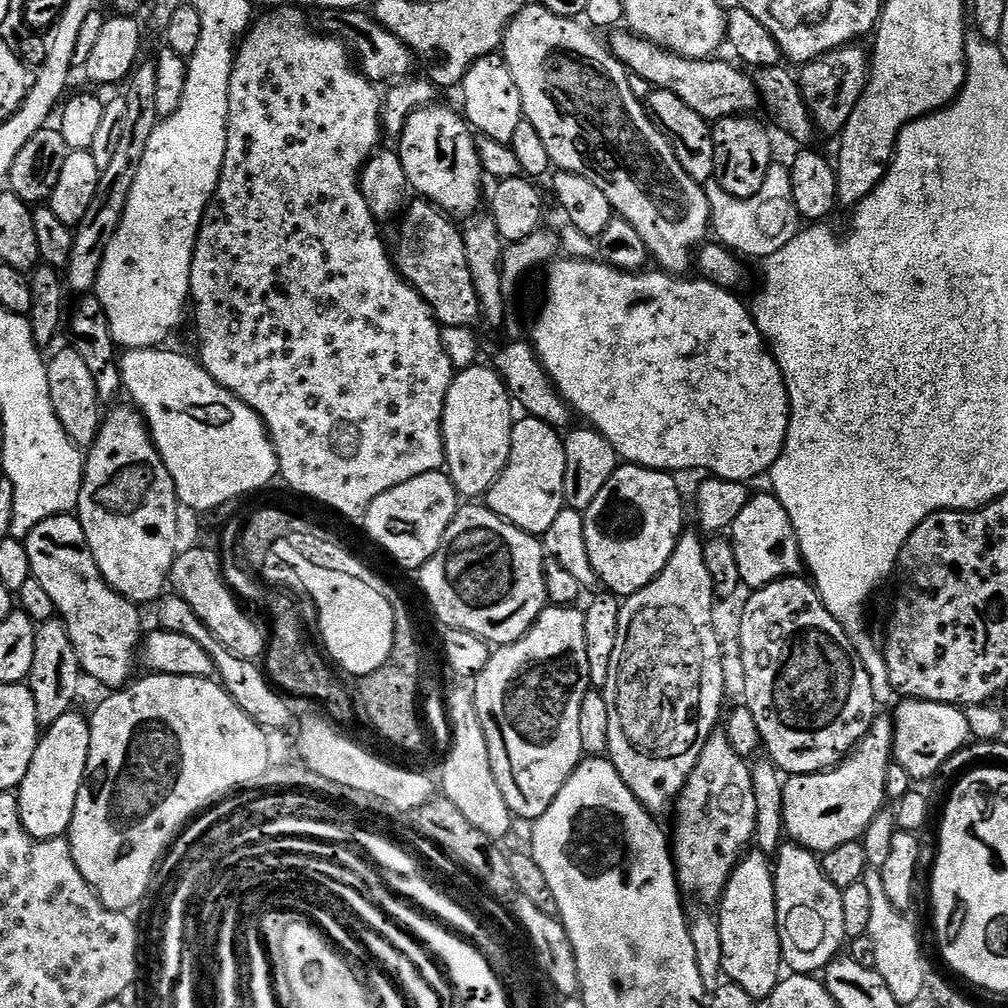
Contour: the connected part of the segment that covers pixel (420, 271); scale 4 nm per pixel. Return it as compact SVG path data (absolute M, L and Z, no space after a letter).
M423 198L413 201L403 213L396 252L394 248L394 267L428 304L432 315L444 328L472 328L475 320L481 319L482 309L466 258L464 232L438 205Z

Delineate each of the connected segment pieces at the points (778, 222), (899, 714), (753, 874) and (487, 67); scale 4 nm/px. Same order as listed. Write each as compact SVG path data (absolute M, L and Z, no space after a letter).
M785 163L772 164L765 184L765 196L739 199L721 186L716 178L708 180L703 189L711 206L710 228L713 235L716 234L715 239L739 255L767 258L786 246L800 231L800 215L793 200L792 173Z
M904 698L894 711L896 737L892 743L895 763L908 776L928 780L955 752L964 748L972 736L964 708L954 704L939 704L929 700Z
M752 850L741 859L718 901L723 975L757 1002L767 1001L782 979L780 935L776 929L776 877L767 855Z
M499 55L483 56L470 66L470 70L464 75L462 89L464 88L463 115L469 125L479 135L494 138L494 142L511 145L514 138L514 130L524 120L524 107L522 106L522 94L518 86L514 86L514 78L510 74L508 65Z

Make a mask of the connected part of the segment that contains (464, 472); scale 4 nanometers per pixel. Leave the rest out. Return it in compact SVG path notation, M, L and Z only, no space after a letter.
M492 366L457 371L444 399L444 462L448 477L464 498L484 498L510 458L514 401L504 378Z

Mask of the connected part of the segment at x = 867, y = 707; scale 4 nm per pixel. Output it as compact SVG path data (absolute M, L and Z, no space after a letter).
M807 579L776 580L749 596L752 597L745 602L740 616L738 651L744 671L743 703L757 722L763 751L788 776L826 772L843 762L877 718L878 705L870 674L866 674L866 666L858 658L844 627L832 617Z

